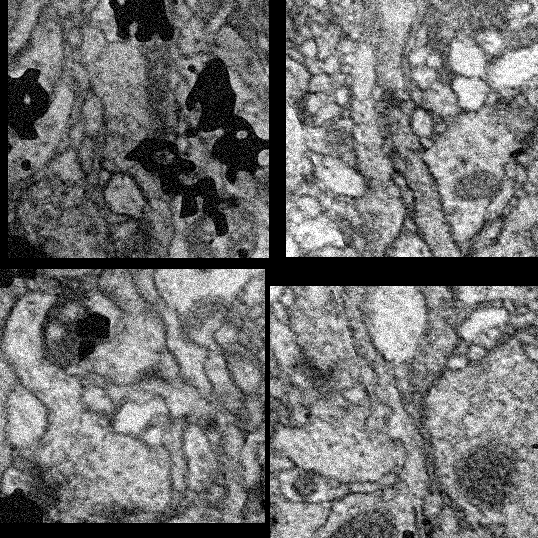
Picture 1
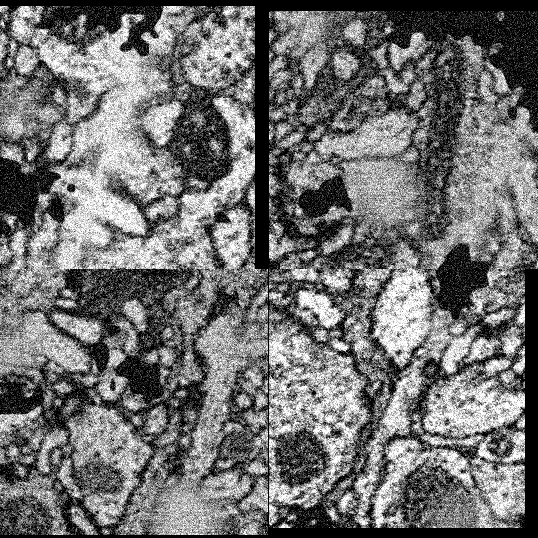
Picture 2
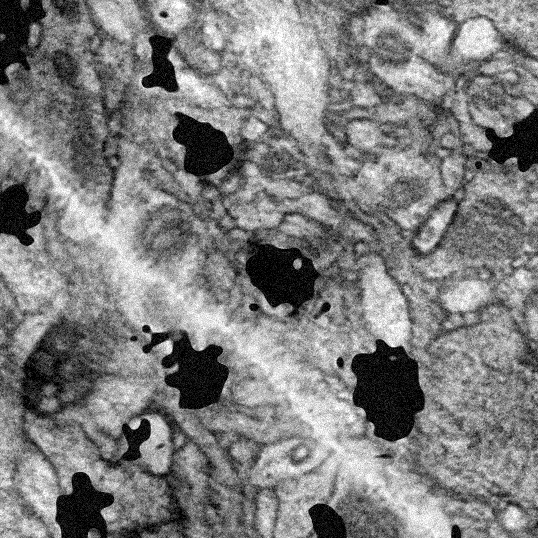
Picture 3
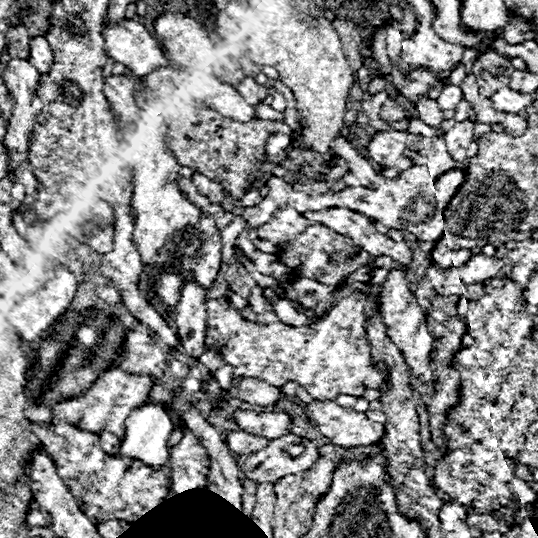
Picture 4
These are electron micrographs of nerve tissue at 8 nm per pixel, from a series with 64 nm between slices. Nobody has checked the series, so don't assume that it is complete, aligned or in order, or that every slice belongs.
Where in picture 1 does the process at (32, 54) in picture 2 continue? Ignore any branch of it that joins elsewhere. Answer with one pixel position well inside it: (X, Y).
(251, 296)

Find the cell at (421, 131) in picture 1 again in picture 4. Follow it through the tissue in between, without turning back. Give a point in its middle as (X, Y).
(386, 148)

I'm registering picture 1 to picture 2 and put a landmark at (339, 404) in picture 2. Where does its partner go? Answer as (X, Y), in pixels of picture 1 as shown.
(453, 419)

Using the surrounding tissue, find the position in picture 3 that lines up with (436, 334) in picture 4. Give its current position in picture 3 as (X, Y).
(417, 320)

